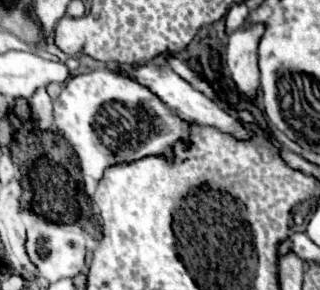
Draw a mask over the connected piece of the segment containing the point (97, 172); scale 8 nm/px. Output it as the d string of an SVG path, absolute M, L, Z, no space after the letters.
M96 69L72 77L54 101L54 121L56 129L74 147L82 173L92 175L96 181L110 163L140 159L142 155L164 155L172 151L178 161L186 149L186 143L178 141L188 139L186 121L174 109L164 107L146 87L110 69Z

